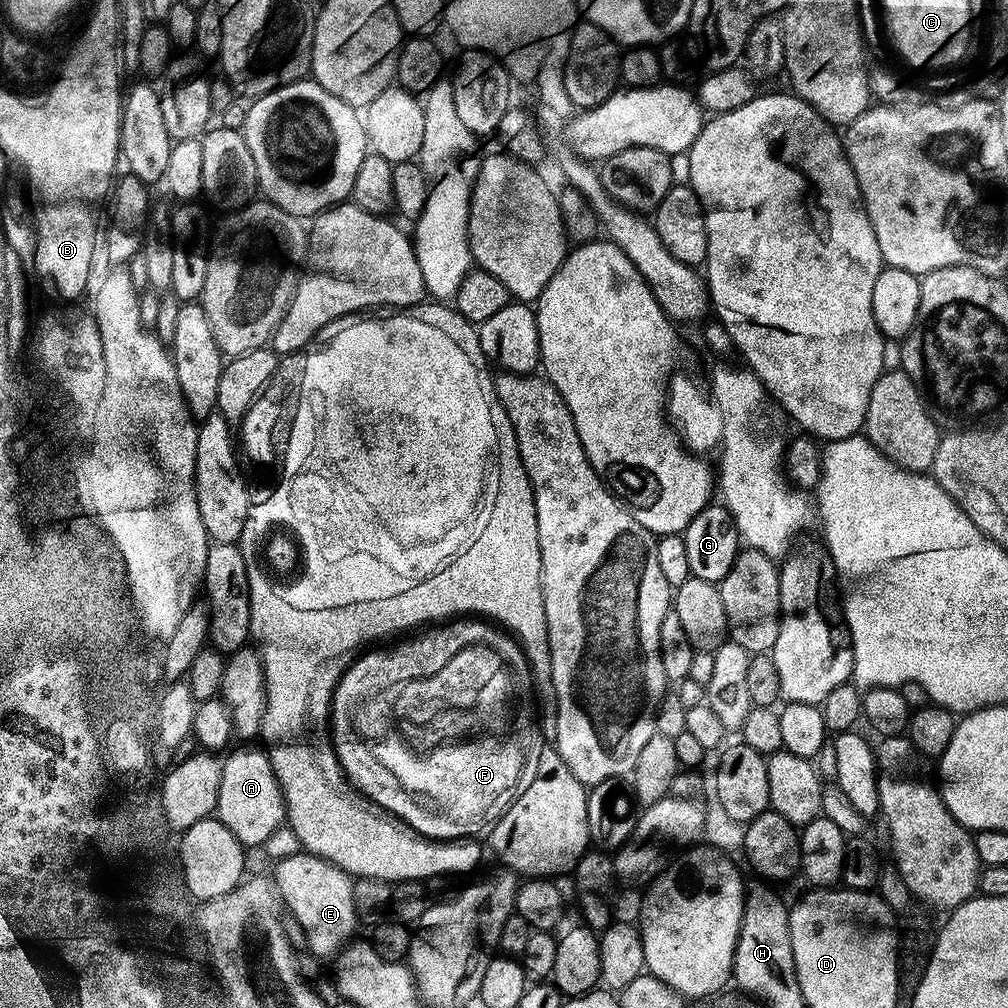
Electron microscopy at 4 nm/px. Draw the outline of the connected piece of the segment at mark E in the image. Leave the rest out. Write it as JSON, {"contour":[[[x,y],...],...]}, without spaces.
{"contour":[[[301,850],[292,857],[275,861],[276,876],[274,883],[280,891],[285,909],[292,911],[294,919],[300,923],[308,948],[313,957],[335,957],[336,953],[353,939],[358,917],[354,906],[353,877],[334,866],[329,860],[312,856]]]}

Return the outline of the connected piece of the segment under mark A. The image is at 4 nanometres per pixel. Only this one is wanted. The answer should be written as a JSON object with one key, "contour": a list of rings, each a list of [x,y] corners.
{"contour":[[[256,746],[240,747],[244,748],[238,749],[237,752],[230,753],[231,751],[229,751],[227,755],[223,757],[221,784],[218,786],[214,816],[215,819],[222,821],[226,826],[226,830],[230,830],[230,834],[234,834],[234,838],[237,839],[240,844],[244,845],[245,849],[259,849],[266,843],[267,839],[285,823],[284,795],[280,789],[276,772],[268,761],[267,751],[260,746],[257,746],[257,748],[252,748]]]}

